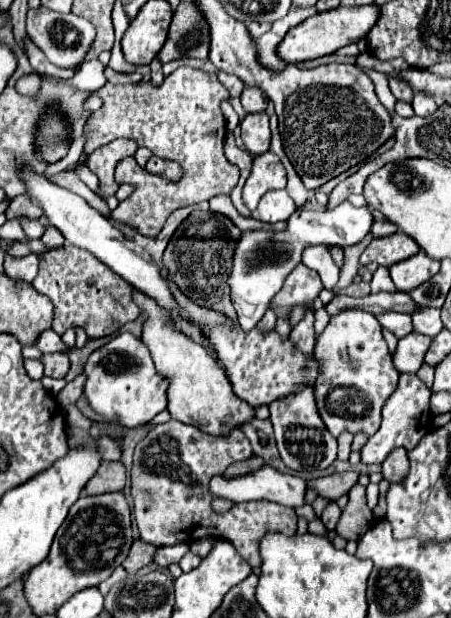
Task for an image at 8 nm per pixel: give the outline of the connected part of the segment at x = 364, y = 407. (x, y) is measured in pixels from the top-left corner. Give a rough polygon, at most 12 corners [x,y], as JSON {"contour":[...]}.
{"contour":[[344,310],[316,340],[332,436],[372,436],[400,372],[376,316]]}

